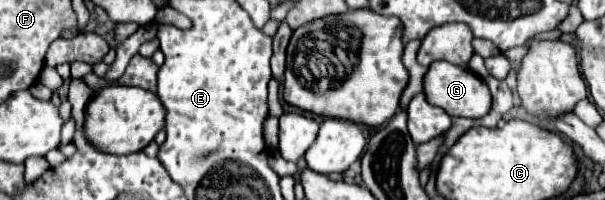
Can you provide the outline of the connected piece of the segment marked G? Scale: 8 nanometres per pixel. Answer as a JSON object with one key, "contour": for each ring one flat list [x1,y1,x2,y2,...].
{"contour":[[434,62,430,64,424,76,424,94,430,104,446,110,450,116,464,116,464,118,482,118,492,108,492,96,482,78,478,78,472,70,454,66,450,62]]}

